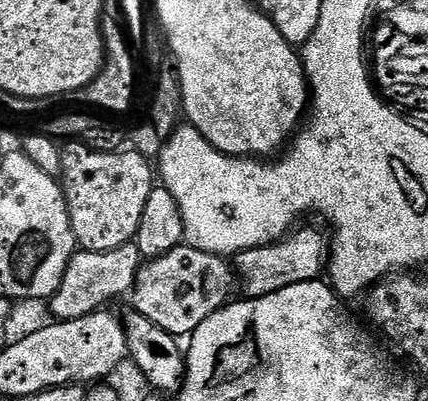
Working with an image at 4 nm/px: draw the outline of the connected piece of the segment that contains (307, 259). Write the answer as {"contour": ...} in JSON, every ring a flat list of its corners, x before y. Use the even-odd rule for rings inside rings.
{"contour":[[301,228,295,229,279,242,244,250,235,257,234,264,239,275,246,278,244,292,247,297,265,298,290,284,315,281,325,271,330,254,327,233,316,228]]}

